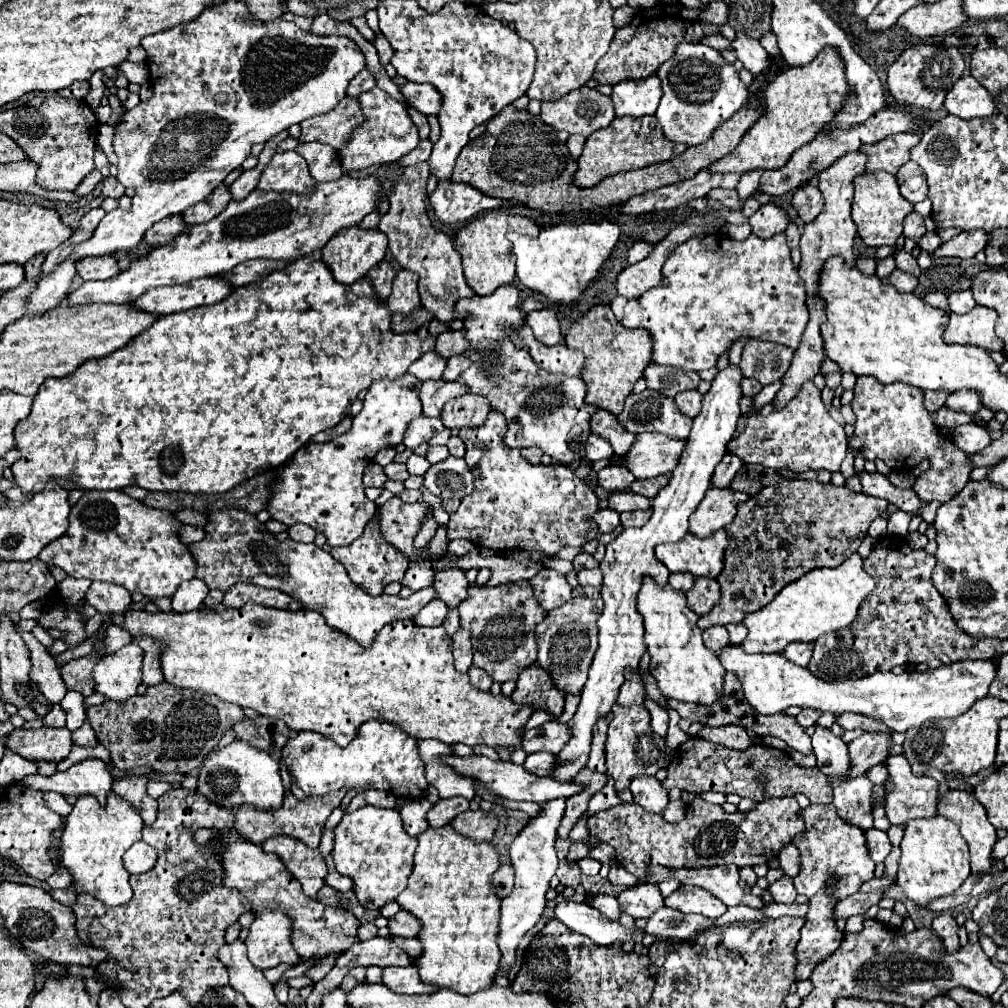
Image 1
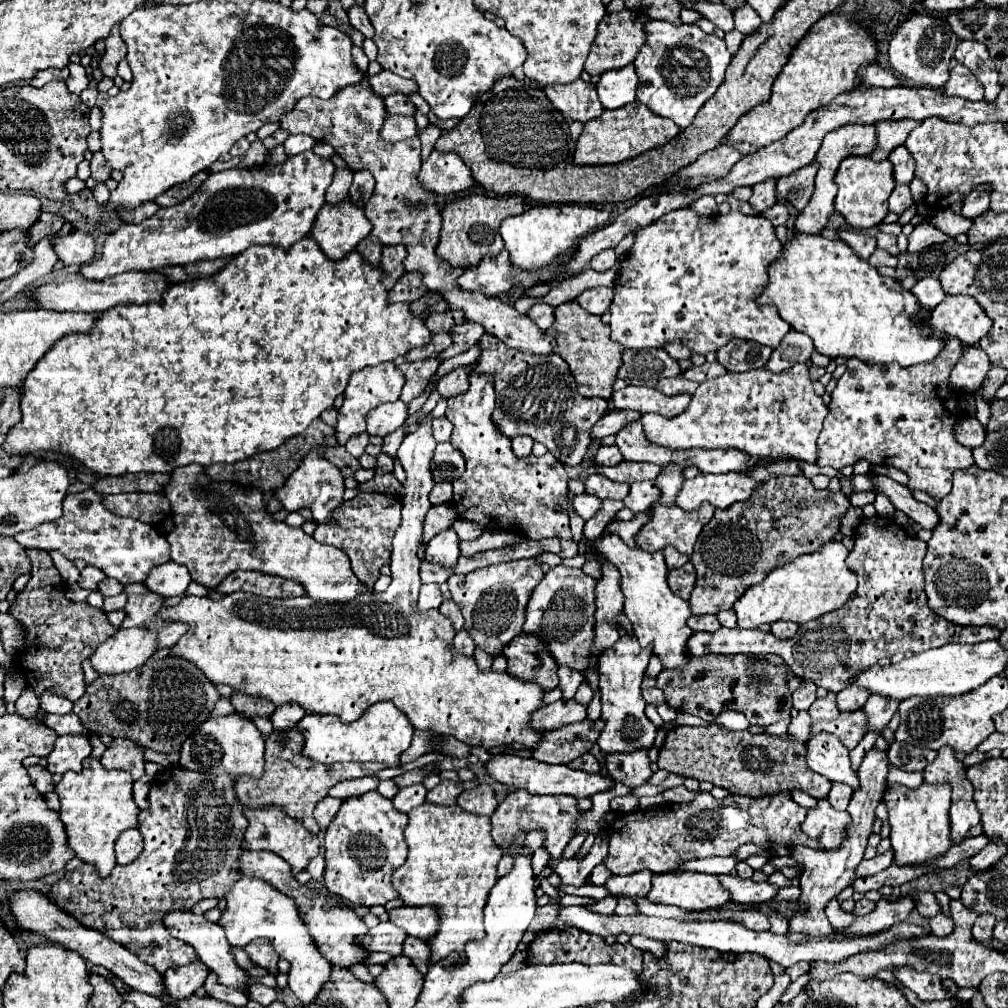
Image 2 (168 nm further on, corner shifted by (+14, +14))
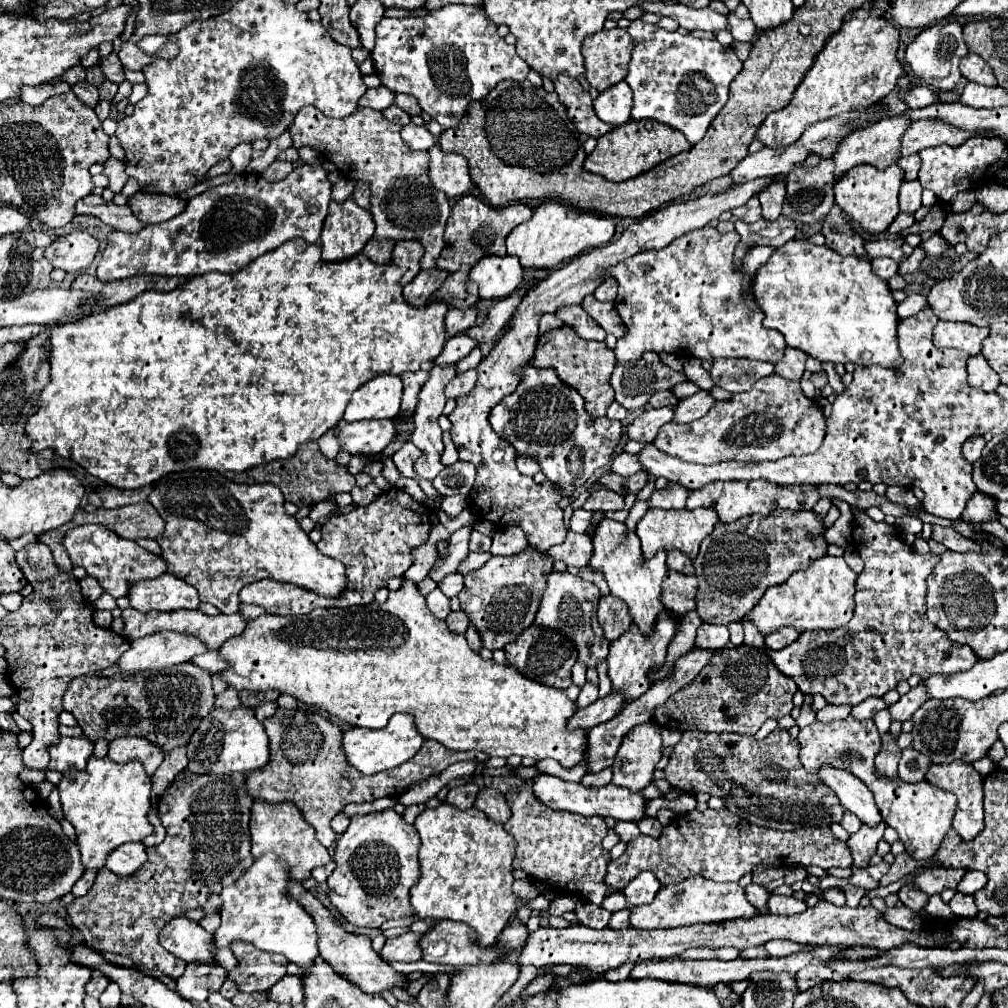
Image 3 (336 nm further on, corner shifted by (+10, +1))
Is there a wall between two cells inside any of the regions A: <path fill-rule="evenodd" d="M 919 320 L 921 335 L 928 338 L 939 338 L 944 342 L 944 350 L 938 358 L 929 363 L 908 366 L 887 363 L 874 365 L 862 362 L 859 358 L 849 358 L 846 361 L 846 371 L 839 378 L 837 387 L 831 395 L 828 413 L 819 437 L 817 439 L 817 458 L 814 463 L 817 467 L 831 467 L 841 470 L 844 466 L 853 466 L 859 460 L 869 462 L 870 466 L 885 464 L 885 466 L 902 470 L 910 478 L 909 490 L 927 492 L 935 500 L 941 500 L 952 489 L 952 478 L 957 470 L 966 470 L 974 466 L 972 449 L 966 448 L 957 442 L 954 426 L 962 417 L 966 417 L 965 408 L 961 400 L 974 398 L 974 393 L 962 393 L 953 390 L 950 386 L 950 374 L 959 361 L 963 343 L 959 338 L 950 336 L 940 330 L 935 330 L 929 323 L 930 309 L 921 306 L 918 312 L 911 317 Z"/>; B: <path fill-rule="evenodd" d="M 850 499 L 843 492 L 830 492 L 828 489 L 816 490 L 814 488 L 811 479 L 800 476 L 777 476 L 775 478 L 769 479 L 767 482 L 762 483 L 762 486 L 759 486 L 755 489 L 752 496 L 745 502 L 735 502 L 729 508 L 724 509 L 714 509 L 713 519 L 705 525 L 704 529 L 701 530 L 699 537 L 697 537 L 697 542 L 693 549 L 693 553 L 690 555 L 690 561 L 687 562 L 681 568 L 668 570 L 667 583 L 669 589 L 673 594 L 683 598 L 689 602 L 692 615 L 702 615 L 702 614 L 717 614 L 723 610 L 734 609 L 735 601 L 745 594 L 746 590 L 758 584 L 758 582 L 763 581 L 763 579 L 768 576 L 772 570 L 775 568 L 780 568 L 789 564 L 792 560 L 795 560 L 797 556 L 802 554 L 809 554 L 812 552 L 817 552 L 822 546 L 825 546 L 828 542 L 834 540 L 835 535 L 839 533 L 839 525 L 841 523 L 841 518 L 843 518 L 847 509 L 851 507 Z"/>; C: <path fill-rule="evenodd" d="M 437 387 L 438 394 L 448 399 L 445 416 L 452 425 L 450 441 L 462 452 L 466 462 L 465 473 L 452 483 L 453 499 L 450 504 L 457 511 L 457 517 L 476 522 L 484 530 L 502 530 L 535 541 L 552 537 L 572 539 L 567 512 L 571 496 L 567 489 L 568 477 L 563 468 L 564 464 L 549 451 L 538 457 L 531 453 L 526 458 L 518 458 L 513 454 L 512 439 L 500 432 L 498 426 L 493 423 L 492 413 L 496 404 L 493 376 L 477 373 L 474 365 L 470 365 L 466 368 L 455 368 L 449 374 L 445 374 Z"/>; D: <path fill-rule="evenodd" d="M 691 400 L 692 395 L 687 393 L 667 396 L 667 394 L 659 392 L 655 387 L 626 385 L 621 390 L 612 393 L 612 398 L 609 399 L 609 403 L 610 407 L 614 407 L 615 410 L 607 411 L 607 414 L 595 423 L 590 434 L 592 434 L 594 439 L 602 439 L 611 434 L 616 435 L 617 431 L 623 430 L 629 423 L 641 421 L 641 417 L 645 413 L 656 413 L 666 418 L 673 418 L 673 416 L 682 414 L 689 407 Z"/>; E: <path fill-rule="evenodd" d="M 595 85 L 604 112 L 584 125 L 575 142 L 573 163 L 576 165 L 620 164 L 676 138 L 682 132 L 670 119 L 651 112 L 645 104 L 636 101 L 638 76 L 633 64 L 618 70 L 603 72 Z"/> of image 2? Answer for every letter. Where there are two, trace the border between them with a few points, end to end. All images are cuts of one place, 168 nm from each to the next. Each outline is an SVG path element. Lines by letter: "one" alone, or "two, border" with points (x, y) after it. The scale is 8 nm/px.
A: one
B: two, border (690, 560), (694, 568), (695, 581), (688, 600)
C: two, border (466, 368), (469, 381), (468, 387), (463, 393), (448, 399)
D: two, border (615, 409), (635, 409), (643, 414)
E: two, border (635, 101), (633, 100), (615, 109), (604, 110)

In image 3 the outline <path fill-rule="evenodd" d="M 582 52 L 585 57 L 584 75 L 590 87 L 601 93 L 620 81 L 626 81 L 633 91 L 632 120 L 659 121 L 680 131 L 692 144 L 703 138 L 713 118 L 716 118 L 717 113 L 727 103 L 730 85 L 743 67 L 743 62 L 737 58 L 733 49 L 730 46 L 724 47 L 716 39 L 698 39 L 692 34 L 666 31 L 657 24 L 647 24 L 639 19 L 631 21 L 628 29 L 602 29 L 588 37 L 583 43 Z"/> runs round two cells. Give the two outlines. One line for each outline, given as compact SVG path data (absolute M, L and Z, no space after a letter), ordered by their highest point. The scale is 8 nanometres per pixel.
M639 19L631 21L628 32L633 38L634 48L624 81L633 91L632 120L659 121L680 131L689 143L697 143L707 132L713 118L716 118L717 113L727 103L730 85L742 71L743 62L737 58L730 46L724 47L716 39L698 39L692 34L682 35L677 31L666 31L657 24L647 24Z
M602 29L583 43L585 77L599 93L625 80L629 71L634 41L628 29Z

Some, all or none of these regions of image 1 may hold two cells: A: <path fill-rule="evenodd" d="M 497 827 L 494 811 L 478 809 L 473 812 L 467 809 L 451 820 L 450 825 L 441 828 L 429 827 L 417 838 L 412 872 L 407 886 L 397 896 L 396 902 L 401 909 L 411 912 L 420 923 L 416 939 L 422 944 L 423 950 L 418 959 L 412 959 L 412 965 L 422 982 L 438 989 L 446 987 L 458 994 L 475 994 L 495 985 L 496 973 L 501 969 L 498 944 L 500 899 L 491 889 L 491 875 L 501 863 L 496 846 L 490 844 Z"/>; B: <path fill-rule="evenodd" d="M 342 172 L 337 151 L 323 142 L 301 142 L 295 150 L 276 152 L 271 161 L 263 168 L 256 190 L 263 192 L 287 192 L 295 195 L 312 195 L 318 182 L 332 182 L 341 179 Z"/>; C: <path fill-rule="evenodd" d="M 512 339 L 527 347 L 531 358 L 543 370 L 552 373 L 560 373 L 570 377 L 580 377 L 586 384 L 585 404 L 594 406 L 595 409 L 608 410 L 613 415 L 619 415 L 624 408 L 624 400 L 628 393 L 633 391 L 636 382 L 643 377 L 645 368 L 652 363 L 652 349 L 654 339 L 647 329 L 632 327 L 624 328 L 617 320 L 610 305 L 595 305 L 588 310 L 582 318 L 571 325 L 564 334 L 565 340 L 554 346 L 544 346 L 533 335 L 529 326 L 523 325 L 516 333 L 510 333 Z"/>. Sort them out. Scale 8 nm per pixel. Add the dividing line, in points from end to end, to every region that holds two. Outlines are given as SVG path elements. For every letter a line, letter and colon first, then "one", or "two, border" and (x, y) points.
A: two, border (449, 825), (464, 837), (477, 842), (489, 842)
B: two, border (296, 149), (306, 161), (308, 172), (317, 183)
C: two, border (562, 342), (573, 349), (577, 349), (584, 356), (581, 376)

